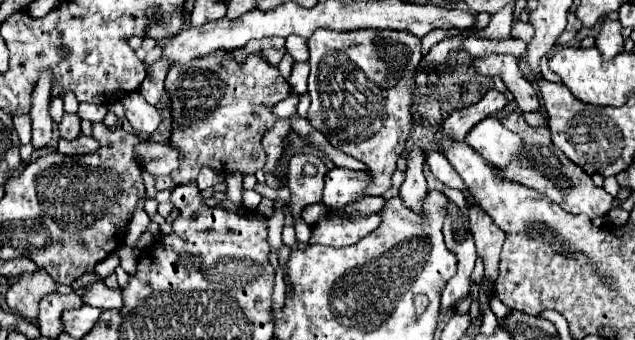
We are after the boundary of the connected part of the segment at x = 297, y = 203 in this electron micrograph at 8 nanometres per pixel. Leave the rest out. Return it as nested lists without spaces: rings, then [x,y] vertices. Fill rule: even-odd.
[[[297,154],[289,160],[289,178],[287,178],[287,186],[293,194],[291,198],[291,210],[295,212],[295,216],[299,216],[299,212],[303,210],[303,206],[307,204],[315,204],[321,200],[323,196],[323,178],[327,174],[327,166],[323,164],[321,158],[311,156],[311,154]],[[305,164],[313,164],[317,168],[315,176],[305,176],[303,174],[303,166]]]

